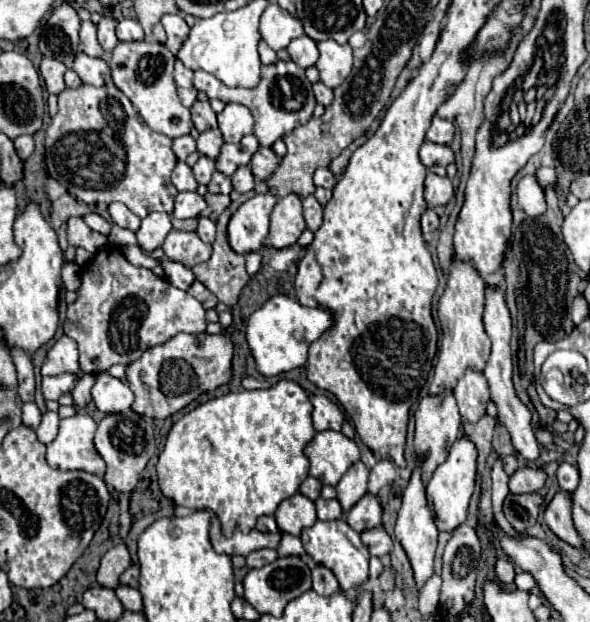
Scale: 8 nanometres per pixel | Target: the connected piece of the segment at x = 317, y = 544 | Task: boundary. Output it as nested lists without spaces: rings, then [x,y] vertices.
[[[344,516],[338,520],[332,520],[332,522],[318,520],[316,524],[302,530],[300,540],[302,540],[306,554],[310,554],[318,564],[332,570],[332,574],[340,582],[342,592],[348,592],[348,590],[352,590],[368,580],[368,558],[370,558],[368,548],[362,544],[360,534],[348,526]]]

